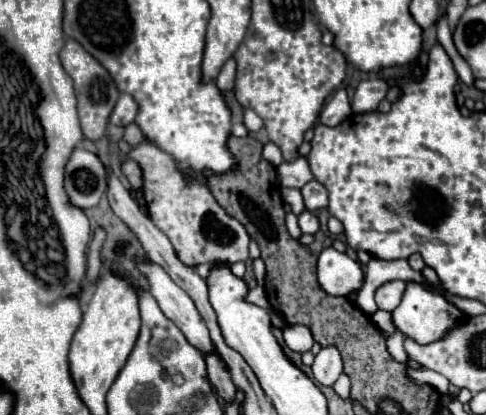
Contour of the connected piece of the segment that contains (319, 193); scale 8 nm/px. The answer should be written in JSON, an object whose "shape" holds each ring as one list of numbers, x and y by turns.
{"shape":[[311,180,307,182,303,188,303,200,305,200,305,208,315,212,315,210,321,210,321,208,327,208,329,206,329,200,327,200,327,188,323,184,319,184,317,180]]}

